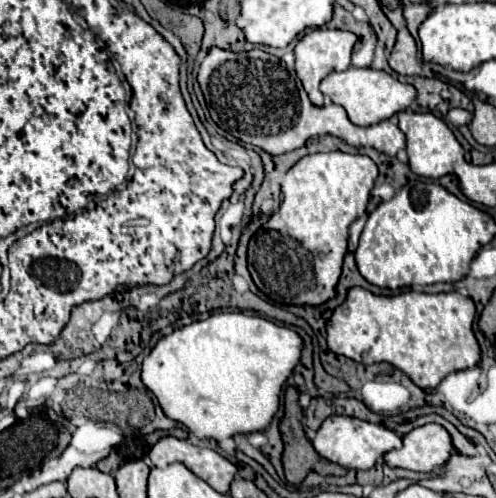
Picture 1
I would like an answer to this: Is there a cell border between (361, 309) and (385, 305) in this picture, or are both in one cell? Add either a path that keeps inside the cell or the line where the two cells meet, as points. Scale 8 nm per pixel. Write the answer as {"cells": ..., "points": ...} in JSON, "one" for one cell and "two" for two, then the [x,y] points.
{"cells":"one","points":[[371,302]]}

